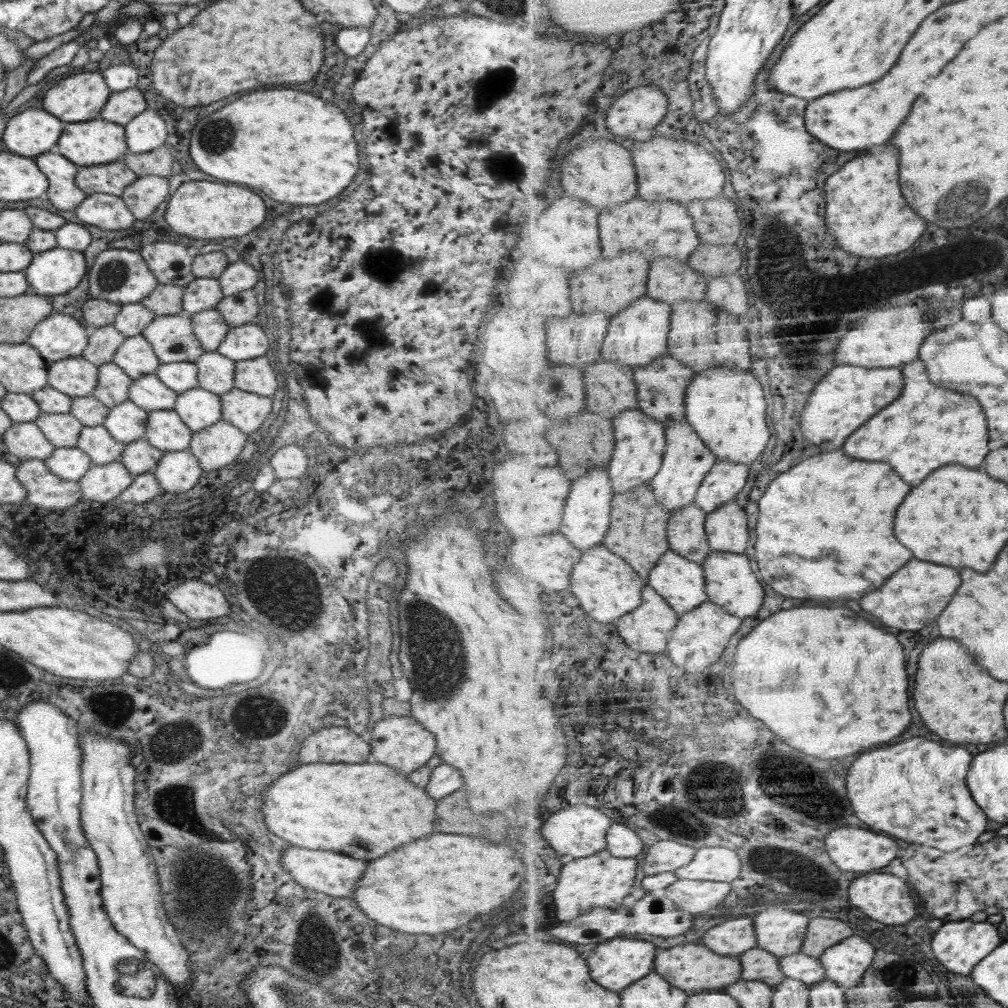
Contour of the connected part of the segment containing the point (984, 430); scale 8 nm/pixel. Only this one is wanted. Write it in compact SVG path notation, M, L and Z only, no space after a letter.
M922 358L916 362L909 362L902 368L907 378L903 396L896 402L896 406L890 406L888 410L884 410L884 414L872 418L872 422L868 422L868 426L864 426L864 430L858 430L846 442L846 446L844 446L846 454L854 456L854 458L862 458L862 460L890 462L892 466L896 466L898 474L914 486L920 486L934 470L938 470L946 464L964 464L964 466L972 466L972 468L982 466L984 460L991 454L992 448L990 448L988 416L986 416L980 400L970 394L958 394L958 392L950 392L950 390L936 386L931 381L927 362L924 362Z

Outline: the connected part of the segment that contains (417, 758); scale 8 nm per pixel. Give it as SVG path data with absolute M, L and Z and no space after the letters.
M390 716L384 720L378 720L372 731L371 761L382 763L395 768L402 774L410 774L424 766L436 752L435 736L426 730L414 717Z

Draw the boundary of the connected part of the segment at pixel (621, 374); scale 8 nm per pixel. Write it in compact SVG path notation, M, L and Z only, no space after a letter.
M604 358L598 360L586 370L588 408L606 418L616 418L626 408L638 409L638 383L634 378L630 366L614 364Z

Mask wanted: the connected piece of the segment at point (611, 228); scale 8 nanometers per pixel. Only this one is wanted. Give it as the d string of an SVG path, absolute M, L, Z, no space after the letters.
M638 196L632 202L602 212L602 240L606 258L614 258L624 250L644 250L644 254L652 254L652 260L660 256L678 256L682 262L688 262L694 250L702 244L698 234L690 210L674 200L648 202Z

